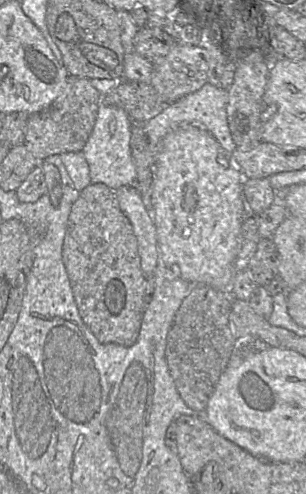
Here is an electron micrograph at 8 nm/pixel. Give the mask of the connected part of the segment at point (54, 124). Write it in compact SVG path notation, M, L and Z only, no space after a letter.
M69 75L63 93L45 110L29 115L24 144L39 162L51 155L82 152L94 128L101 99L89 79Z

